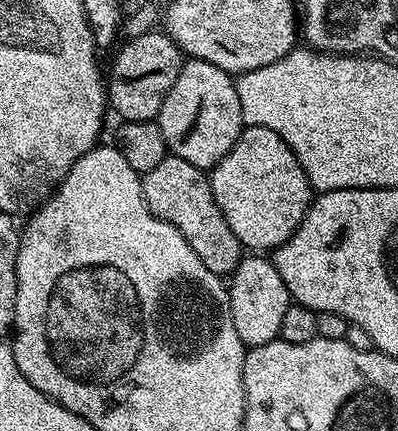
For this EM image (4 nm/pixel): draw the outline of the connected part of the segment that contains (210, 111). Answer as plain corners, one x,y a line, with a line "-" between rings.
186,59
179,78
175,78
175,86
171,86
167,98
163,98
155,123
172,155
191,162
196,168
212,170
241,136
243,121
234,77
219,70
219,66
211,66
211,62

